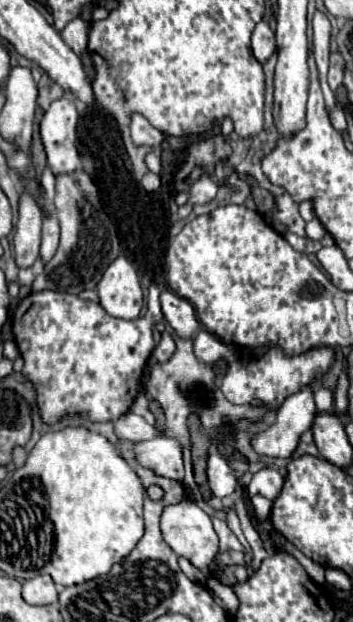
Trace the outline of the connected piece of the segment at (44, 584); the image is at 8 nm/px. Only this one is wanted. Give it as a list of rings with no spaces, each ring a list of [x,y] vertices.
[[[35,576],[23,582],[23,600],[27,604],[55,604],[57,602],[57,588],[51,576]]]

